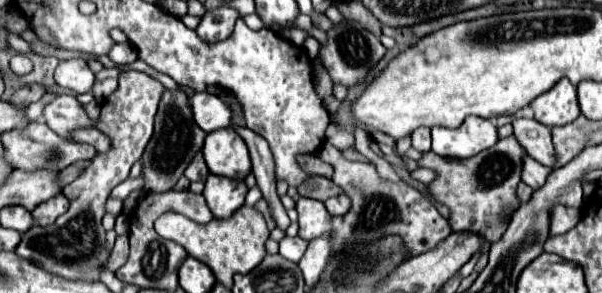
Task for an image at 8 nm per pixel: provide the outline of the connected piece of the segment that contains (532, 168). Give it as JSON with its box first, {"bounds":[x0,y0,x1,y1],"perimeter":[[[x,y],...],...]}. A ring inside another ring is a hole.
{"bounds":[521,157,553,191],"perimeter":[[[525,157],[525,159],[523,159],[523,177],[521,177],[521,179],[523,179],[523,183],[527,183],[533,191],[537,191],[539,187],[545,185],[547,175],[549,175],[551,171],[553,171],[551,167],[545,167],[545,165],[537,163],[535,159]]]}

